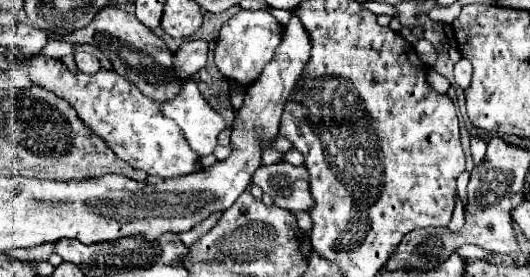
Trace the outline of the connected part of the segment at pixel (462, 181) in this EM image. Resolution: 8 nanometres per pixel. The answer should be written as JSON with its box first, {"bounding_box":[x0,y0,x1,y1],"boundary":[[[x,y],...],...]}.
{"bounding_box":[457,171,470,208],"boundary":[[[464,171],[457,179],[457,192],[460,195],[463,208],[467,205],[467,186],[469,183],[470,174]]]}

